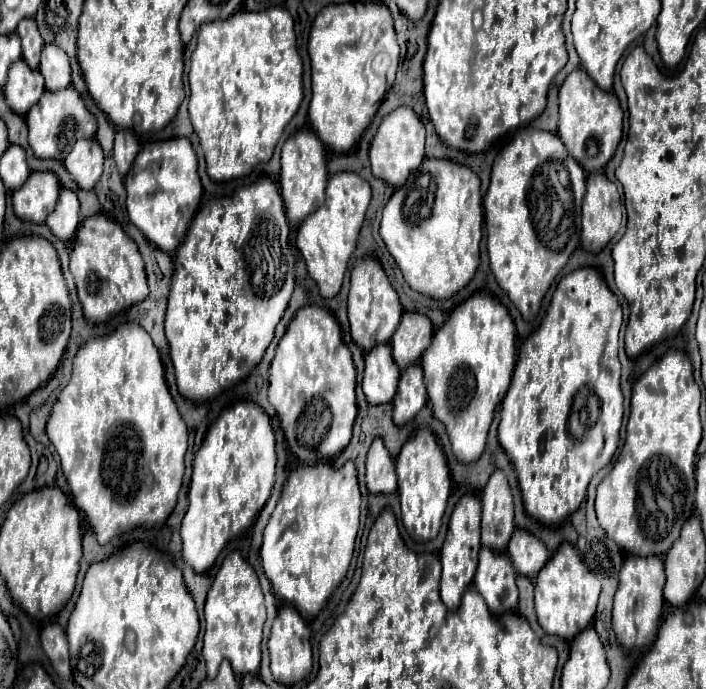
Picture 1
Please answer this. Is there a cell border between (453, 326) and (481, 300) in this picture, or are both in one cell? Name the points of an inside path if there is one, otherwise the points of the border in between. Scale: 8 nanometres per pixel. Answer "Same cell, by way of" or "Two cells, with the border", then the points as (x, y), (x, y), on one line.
Same cell, by way of (467, 308)

